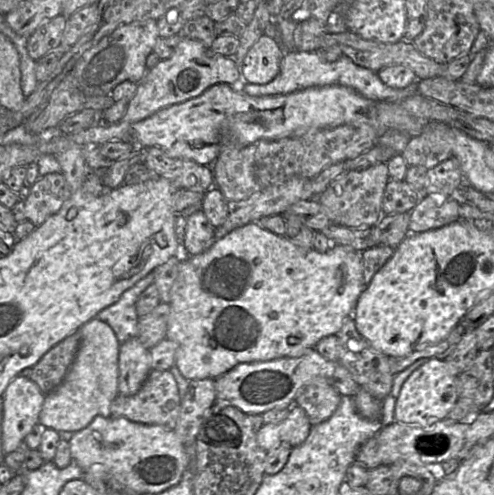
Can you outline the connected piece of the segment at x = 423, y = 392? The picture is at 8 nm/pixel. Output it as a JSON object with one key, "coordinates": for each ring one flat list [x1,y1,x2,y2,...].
{"coordinates":[[427,359,402,385,394,409,395,421,425,425,448,417,458,399,457,379,458,375,444,359]]}

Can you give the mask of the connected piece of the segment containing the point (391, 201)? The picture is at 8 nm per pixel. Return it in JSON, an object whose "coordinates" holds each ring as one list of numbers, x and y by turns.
{"coordinates":[[389,179,382,197,381,209,384,215,409,213,427,193,421,190,419,196,404,180]]}

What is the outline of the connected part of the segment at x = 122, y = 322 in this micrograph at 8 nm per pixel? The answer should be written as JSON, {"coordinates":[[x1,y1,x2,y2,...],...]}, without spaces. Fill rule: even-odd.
{"coordinates":[[152,271,123,292,116,303,96,315,96,318,109,324,120,344,132,337,138,337,139,317,136,312,136,302,140,294,153,282,154,273]]}

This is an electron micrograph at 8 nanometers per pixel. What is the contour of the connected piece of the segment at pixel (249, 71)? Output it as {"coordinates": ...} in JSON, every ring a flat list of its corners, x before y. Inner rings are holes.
{"coordinates":[[264,32,244,57,242,77,247,83,269,83,279,74,283,56,282,46]]}

